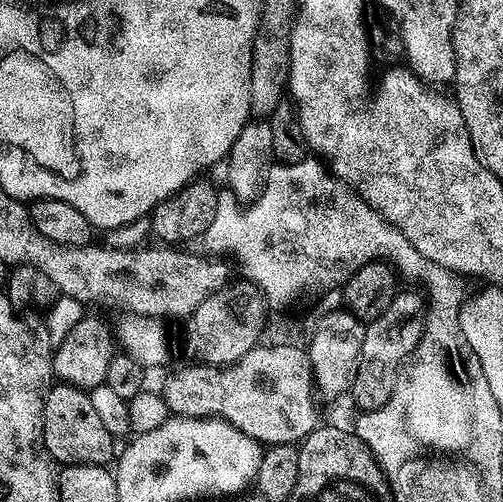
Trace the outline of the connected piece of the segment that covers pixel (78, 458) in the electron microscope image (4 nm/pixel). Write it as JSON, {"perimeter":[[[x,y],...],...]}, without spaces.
{"perimeter":[[[54,383],[47,388],[42,399],[42,446],[51,462],[62,467],[109,466],[115,460],[112,455],[114,441],[115,437],[104,428],[100,415],[92,408],[92,399],[87,390],[65,383]]]}

